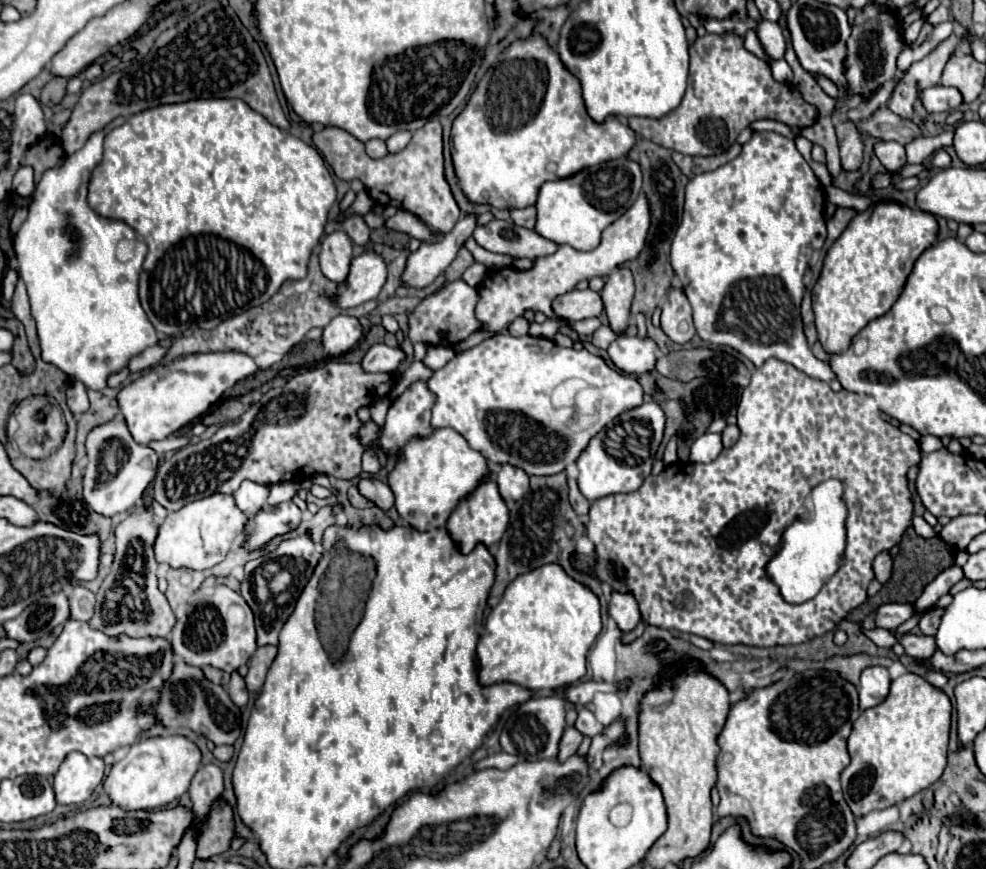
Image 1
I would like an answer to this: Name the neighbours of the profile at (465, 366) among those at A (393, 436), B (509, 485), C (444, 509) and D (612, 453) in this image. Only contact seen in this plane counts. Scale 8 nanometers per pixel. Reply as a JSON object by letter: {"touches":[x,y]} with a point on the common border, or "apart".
{"A":{"touches":[432,405]},"B":{"touches":[516,467]},"C":{"touches":[465,439]},"D":{"touches":[605,426]}}

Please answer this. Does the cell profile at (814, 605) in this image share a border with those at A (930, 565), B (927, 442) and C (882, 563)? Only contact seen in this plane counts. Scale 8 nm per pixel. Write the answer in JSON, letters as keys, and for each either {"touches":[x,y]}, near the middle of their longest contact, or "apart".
{"A":{"touches":[903,534]},"B":{"touches":[920,446]},"C":{"touches":[874,559]}}

